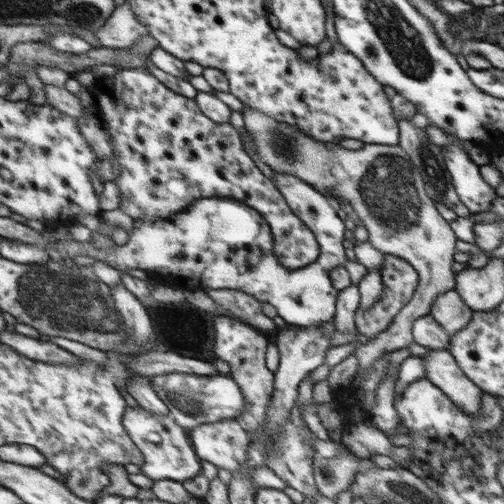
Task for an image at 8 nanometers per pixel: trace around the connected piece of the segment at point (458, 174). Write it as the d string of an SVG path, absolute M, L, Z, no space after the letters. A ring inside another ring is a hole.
M458 144L443 146L442 153L459 200L470 213L490 212L497 194L495 188L482 179L480 165Z

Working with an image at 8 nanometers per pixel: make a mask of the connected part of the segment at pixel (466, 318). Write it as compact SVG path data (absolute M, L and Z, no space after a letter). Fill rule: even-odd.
M452 289L440 293L435 298L434 308L431 309L430 314L452 338L470 322L473 310L466 306L458 291Z

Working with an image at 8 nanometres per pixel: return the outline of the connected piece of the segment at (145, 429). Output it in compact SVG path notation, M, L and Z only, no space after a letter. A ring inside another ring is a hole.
M142 405L139 408L128 407L124 424L130 436L146 455L146 464L141 468L150 478L176 480L183 483L203 472L202 459L196 452L195 446L192 446L193 439L188 438L186 427L176 420L174 414L156 414Z

